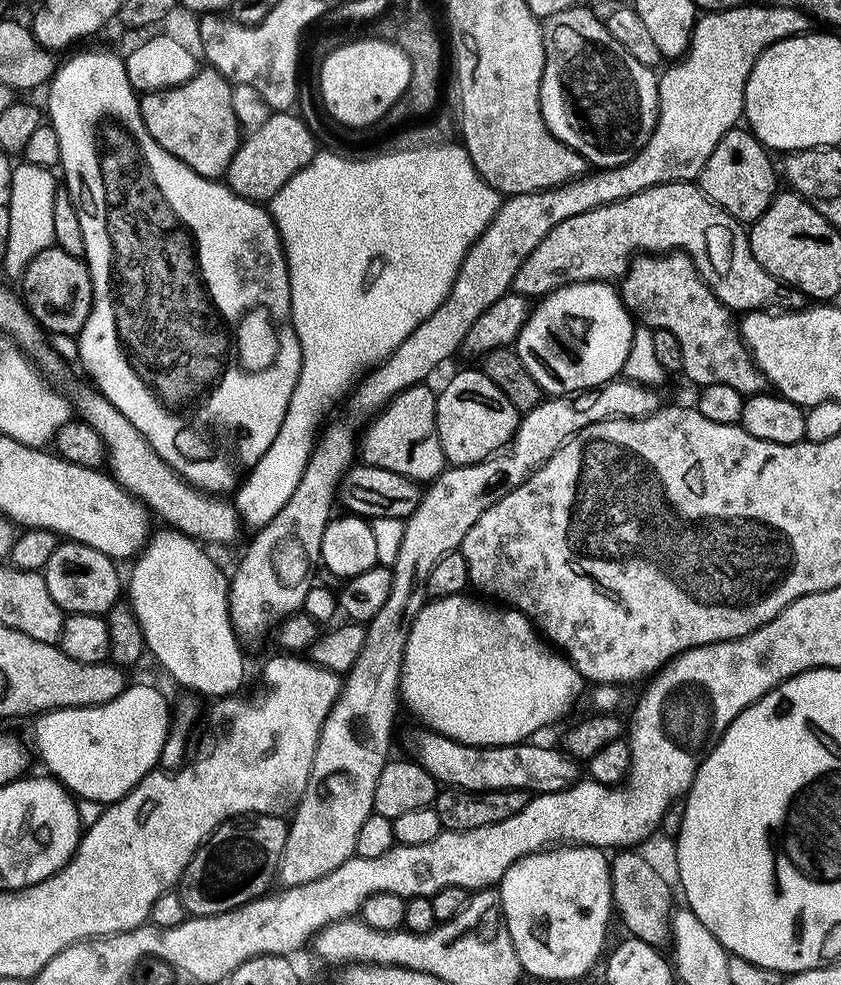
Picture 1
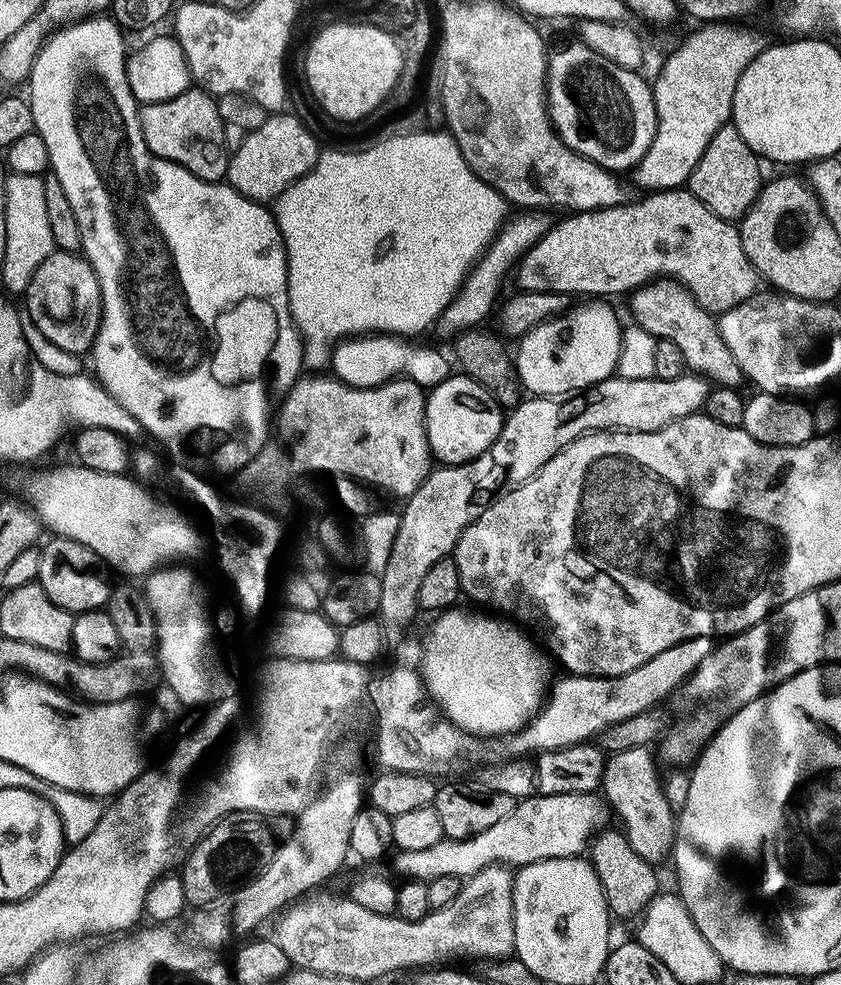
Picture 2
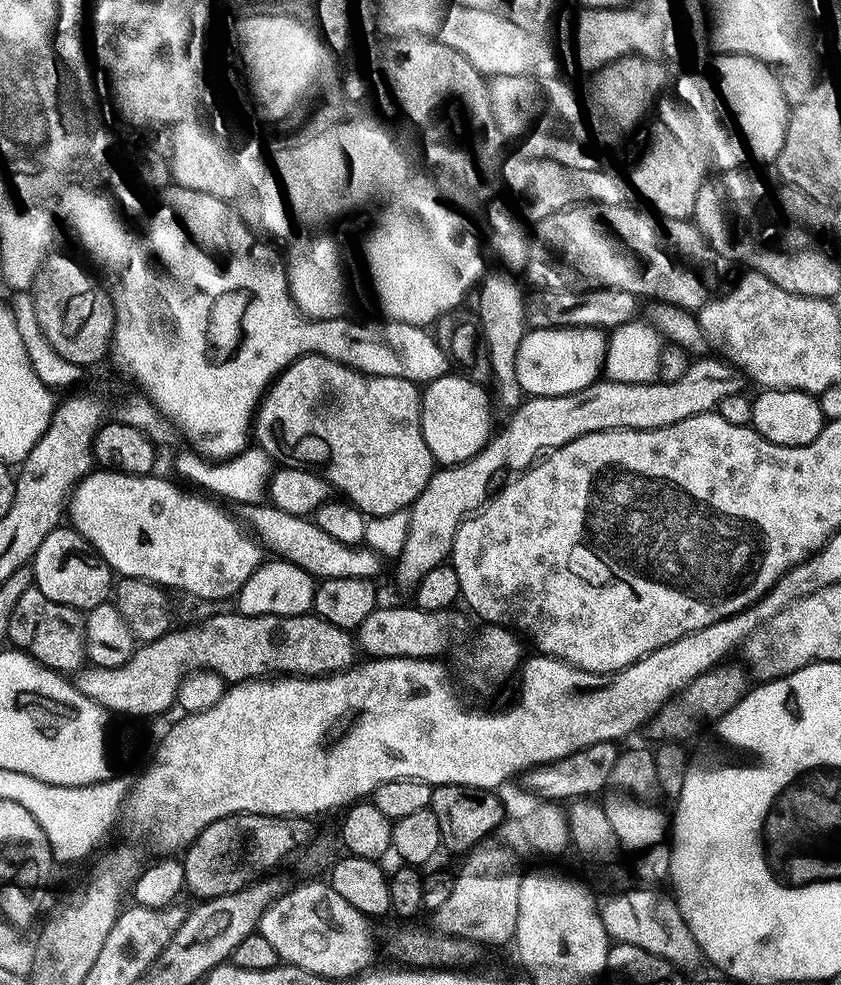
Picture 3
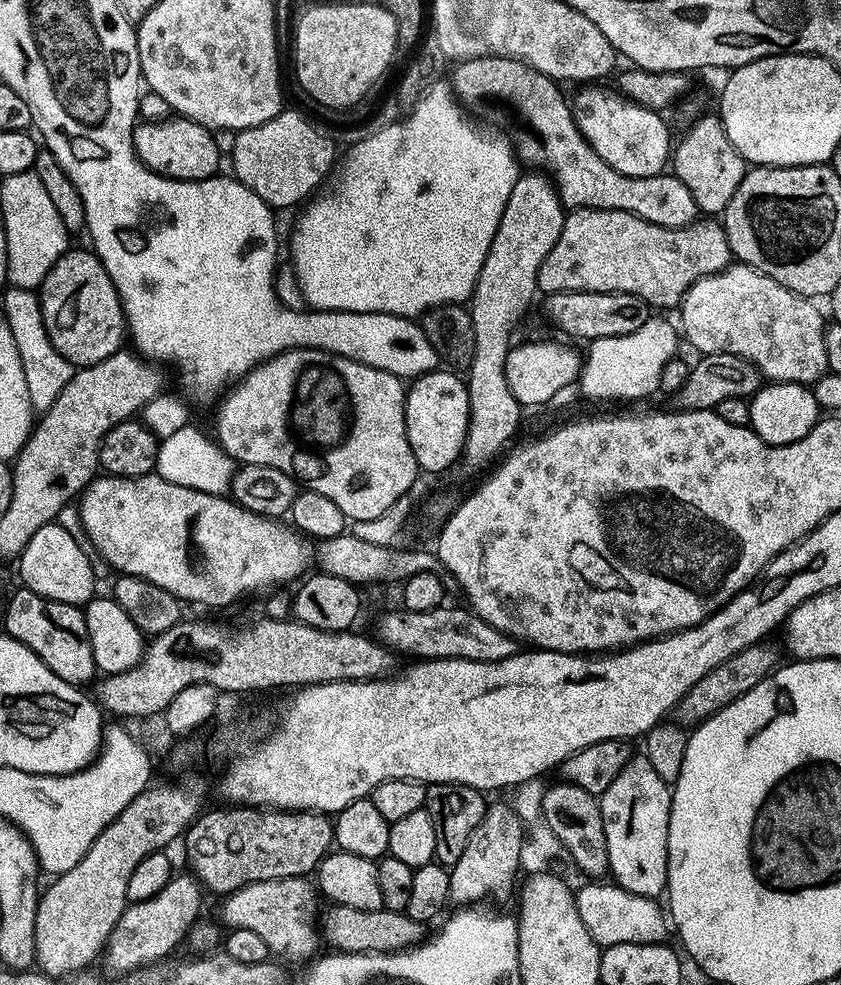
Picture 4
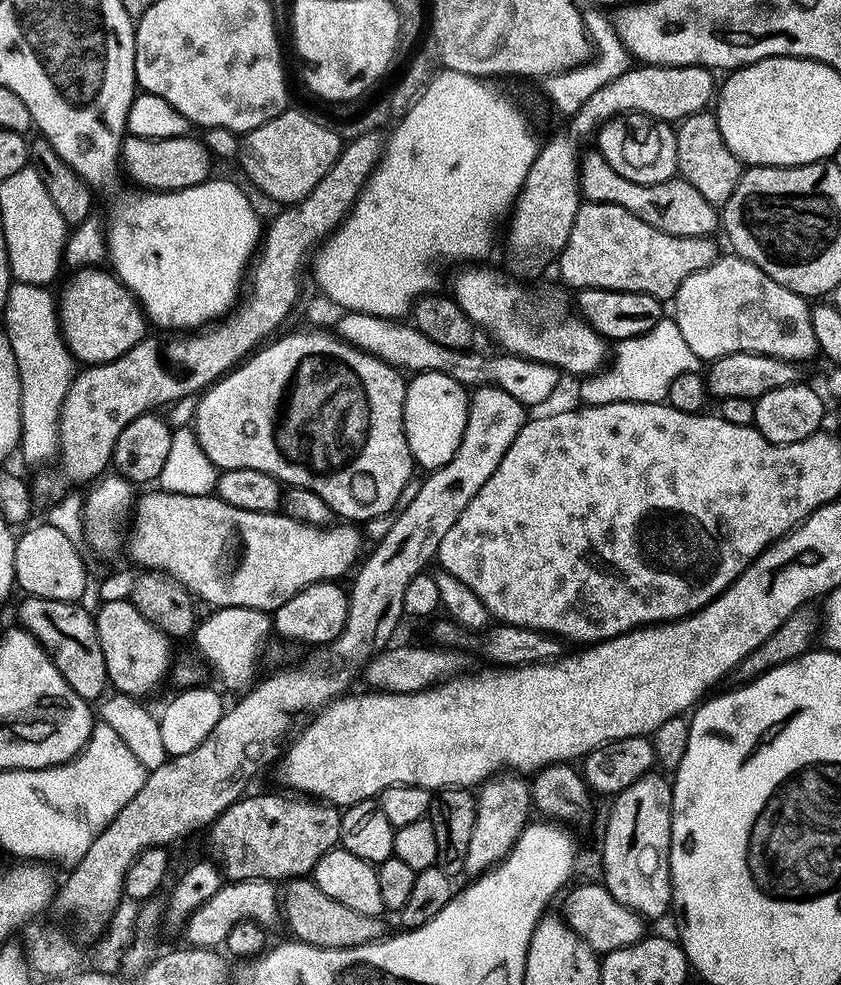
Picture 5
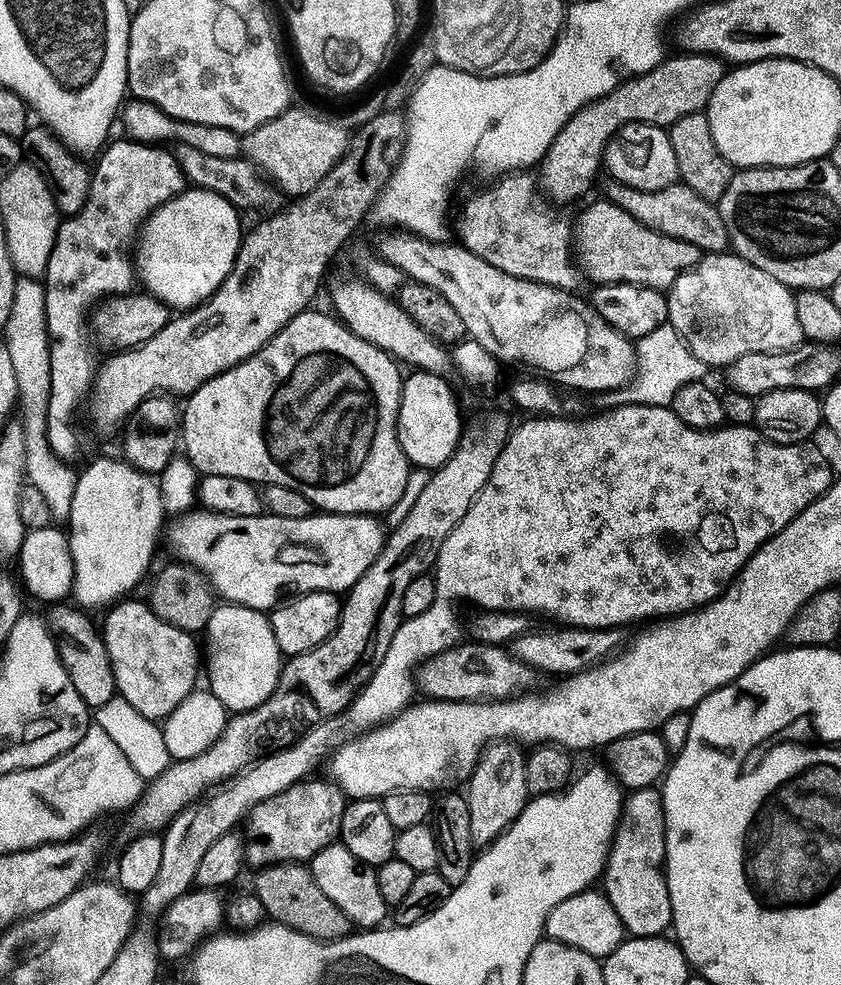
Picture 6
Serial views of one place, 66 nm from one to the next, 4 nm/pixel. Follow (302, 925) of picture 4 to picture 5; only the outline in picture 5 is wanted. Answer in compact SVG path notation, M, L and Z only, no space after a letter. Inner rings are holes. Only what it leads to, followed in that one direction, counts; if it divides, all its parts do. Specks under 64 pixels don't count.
M234 880L224 882L209 901L194 909L182 928L182 934L193 948L211 948L223 945L230 930L240 920L252 920L255 924L269 926L281 919L281 897L278 888L271 880Z

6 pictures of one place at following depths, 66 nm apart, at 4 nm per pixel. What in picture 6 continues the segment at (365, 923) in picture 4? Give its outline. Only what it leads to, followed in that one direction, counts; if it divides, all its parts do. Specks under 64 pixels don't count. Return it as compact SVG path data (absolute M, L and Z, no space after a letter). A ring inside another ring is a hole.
M269 864L259 869L254 880L255 899L265 915L274 922L284 924L298 933L315 940L338 940L347 935L349 922L326 894L319 889L311 869L304 864Z

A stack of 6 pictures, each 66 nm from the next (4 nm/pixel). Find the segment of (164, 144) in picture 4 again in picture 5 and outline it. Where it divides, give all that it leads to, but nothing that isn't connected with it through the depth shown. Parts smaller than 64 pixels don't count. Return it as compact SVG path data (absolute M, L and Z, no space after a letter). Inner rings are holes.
M189 134L178 138L138 138L125 135L124 145L120 148L122 168L128 171L133 185L153 192L173 192L179 188L189 188L195 184L203 184L213 175L213 157L210 155L203 139L195 140Z

